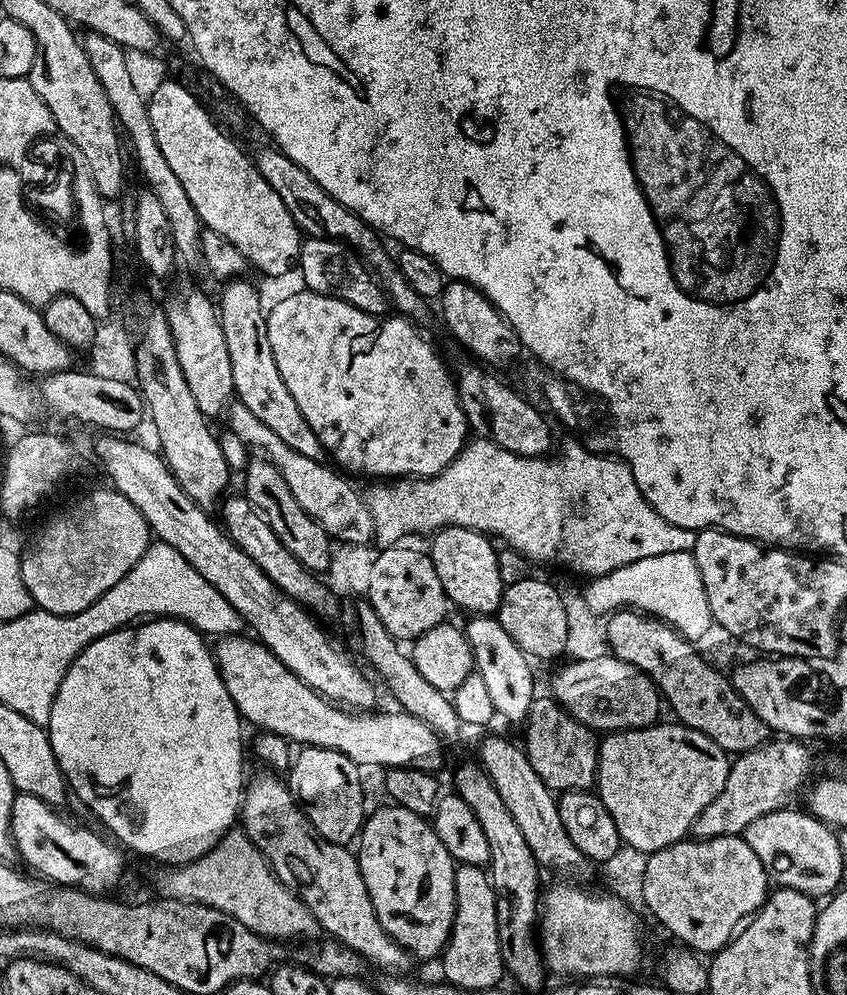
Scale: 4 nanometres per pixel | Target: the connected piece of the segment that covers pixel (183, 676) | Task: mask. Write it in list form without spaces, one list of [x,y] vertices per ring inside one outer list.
[[[152,618],[139,626],[125,626],[117,632],[106,634],[101,640],[95,640],[90,646],[86,646],[76,656],[66,678],[62,678],[62,686],[58,686],[58,694],[54,698],[54,706],[50,710],[46,725],[54,758],[64,771],[64,780],[72,787],[73,794],[113,832],[111,835],[129,853],[137,852],[140,856],[160,860],[156,862],[164,866],[183,866],[194,862],[206,855],[214,845],[221,843],[233,831],[232,823],[237,823],[242,793],[246,787],[244,748],[240,745],[242,717],[226,690],[218,663],[212,657],[207,643],[209,641],[195,628],[175,618]]]

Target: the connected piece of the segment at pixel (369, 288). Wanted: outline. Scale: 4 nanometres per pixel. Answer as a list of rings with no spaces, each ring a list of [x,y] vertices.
[[[305,239],[300,245],[298,272],[299,268],[300,276],[304,279],[303,287],[309,292],[320,292],[324,296],[337,296],[339,300],[345,300],[347,304],[361,308],[363,312],[369,312],[371,316],[377,318],[383,317],[389,311],[390,301],[385,296],[383,288],[374,279],[373,273],[369,271],[364,261],[353,253],[351,248],[341,244],[339,240]]]

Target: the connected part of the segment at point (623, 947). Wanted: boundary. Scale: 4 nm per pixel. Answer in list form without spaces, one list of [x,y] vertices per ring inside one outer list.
[[[560,882],[564,884],[556,884],[552,889],[545,891],[542,896],[542,911],[539,913],[538,921],[538,944],[542,949],[543,960],[549,973],[557,972],[560,976],[584,976],[580,978],[624,978],[620,976],[632,976],[640,968],[640,963],[644,960],[644,944],[640,941],[640,920],[636,917],[637,909],[628,907],[619,897],[612,894],[608,890],[604,893],[587,892],[584,888],[575,888],[575,883]]]

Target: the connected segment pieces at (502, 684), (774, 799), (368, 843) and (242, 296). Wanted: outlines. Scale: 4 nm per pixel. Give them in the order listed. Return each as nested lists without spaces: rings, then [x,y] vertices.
[[[495,615],[477,616],[468,618],[462,624],[462,631],[466,642],[472,648],[472,662],[474,672],[481,676],[487,687],[494,706],[495,715],[501,720],[509,720],[512,724],[523,725],[532,709],[532,702],[536,684],[532,681],[530,658],[514,642],[506,630],[502,630],[500,621]]]
[[[772,738],[759,748],[739,753],[731,761],[726,786],[722,786],[718,798],[698,814],[692,823],[691,835],[701,840],[740,836],[754,818],[789,807],[795,801],[792,799],[805,791],[810,780],[808,771],[812,768],[812,756],[807,747],[807,743],[796,738]]]
[[[391,802],[385,805],[385,808],[380,808],[377,812],[367,813],[358,837],[358,859],[366,890],[370,894],[370,902],[386,934],[397,940],[417,961],[428,960],[431,956],[439,957],[452,933],[452,919],[456,913],[454,878],[457,865],[439,841],[433,825],[425,817]]]
[[[246,278],[236,279],[236,332],[224,334],[226,338],[226,350],[230,350],[230,370],[234,378],[232,387],[235,399],[241,400],[290,450],[302,454],[302,458],[313,462],[325,459],[326,453],[320,444],[320,440],[312,433],[311,426],[306,422],[302,410],[298,410],[298,402],[282,382],[282,374],[278,374],[278,364],[274,362],[274,350],[270,350],[270,338],[268,337],[268,317],[266,315],[266,304],[260,301],[256,288]]]

